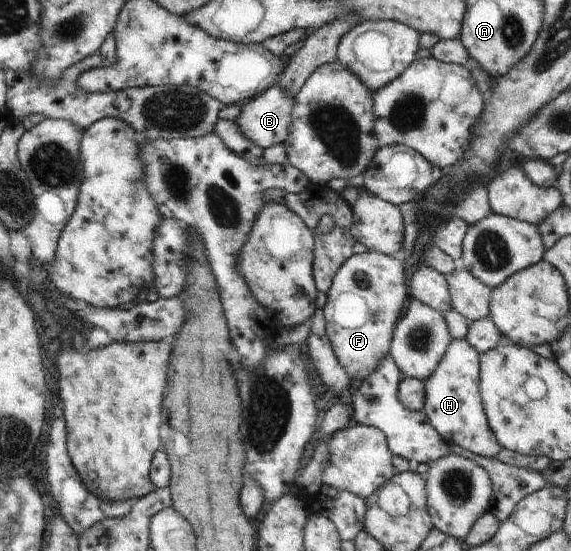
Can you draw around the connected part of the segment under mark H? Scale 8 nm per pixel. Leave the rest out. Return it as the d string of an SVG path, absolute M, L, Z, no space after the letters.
M466 339L453 340L436 371L424 382L426 404L423 413L446 442L481 457L495 458L503 447L488 426L479 382L480 353Z

